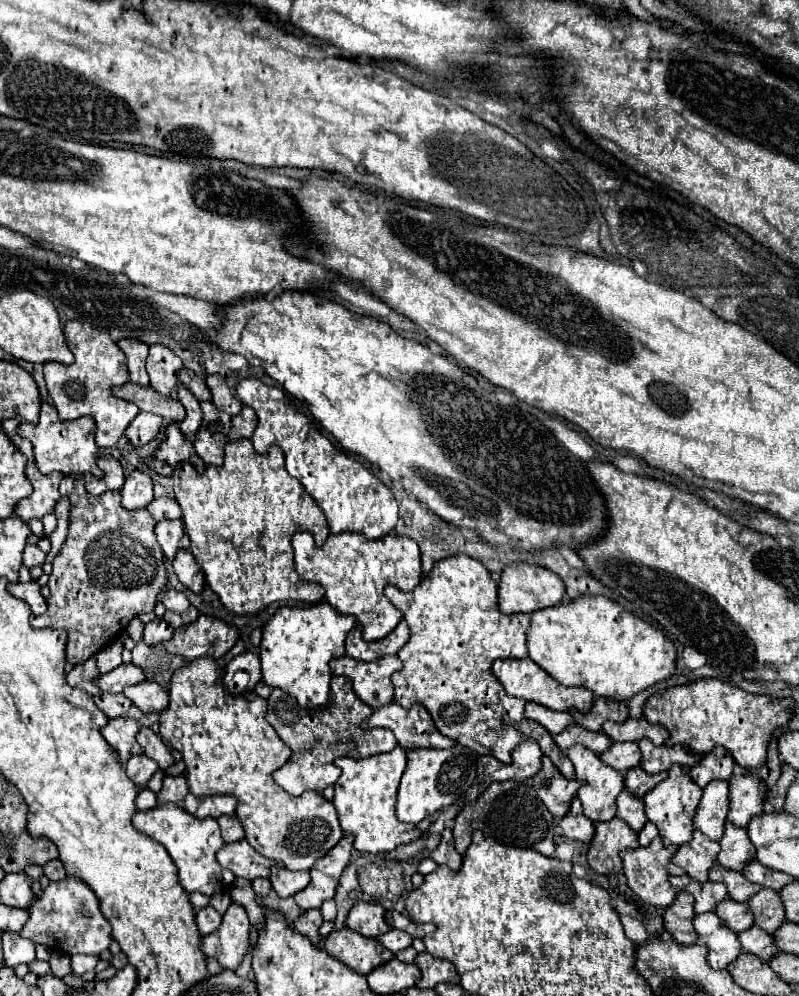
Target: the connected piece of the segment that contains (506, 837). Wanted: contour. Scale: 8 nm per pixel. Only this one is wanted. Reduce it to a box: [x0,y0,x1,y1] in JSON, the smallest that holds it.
[454,782,554,856]

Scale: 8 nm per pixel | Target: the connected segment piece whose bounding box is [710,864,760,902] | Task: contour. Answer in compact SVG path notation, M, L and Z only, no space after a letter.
M714 864L714 866L710 868L710 880L712 880L712 882L722 882L722 884L726 884L730 898L734 898L734 900L738 900L738 902L748 902L750 896L754 896L754 894L760 890L760 886L754 884L754 882L748 882L748 880L742 876L742 872L722 868L720 864Z

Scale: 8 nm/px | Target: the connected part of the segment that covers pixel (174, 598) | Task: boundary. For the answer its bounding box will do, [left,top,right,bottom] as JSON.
[160,590,190,614]

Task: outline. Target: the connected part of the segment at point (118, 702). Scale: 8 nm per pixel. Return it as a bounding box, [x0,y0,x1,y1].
[94,694,132,718]

